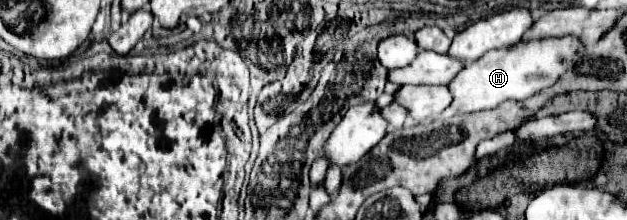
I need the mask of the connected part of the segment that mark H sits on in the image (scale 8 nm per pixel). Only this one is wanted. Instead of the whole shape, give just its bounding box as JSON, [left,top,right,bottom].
[451,36,581,112]

